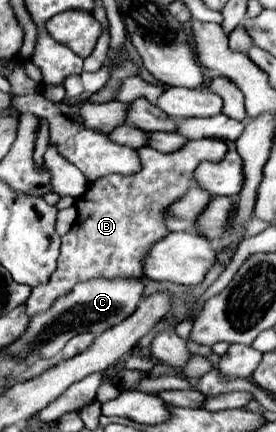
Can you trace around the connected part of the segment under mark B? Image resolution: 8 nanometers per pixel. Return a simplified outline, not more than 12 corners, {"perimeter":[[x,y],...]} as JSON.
{"perimeter":[[222,140],[90,182],[62,236],[58,268],[32,288],[28,316],[90,278],[142,278],[166,214]]}

